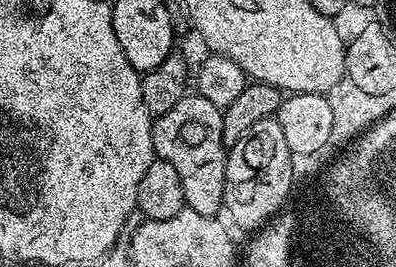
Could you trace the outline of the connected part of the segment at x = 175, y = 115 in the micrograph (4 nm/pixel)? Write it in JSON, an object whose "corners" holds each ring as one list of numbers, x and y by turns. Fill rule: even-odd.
{"corners":[[198,92,184,95,182,100,168,110,166,114,157,117,152,126,152,148,155,157,170,163,177,170,182,181,185,205,195,210,200,216,217,217,223,209,225,192,225,166,227,164,227,149,222,138,223,111,214,106,209,99]]}

